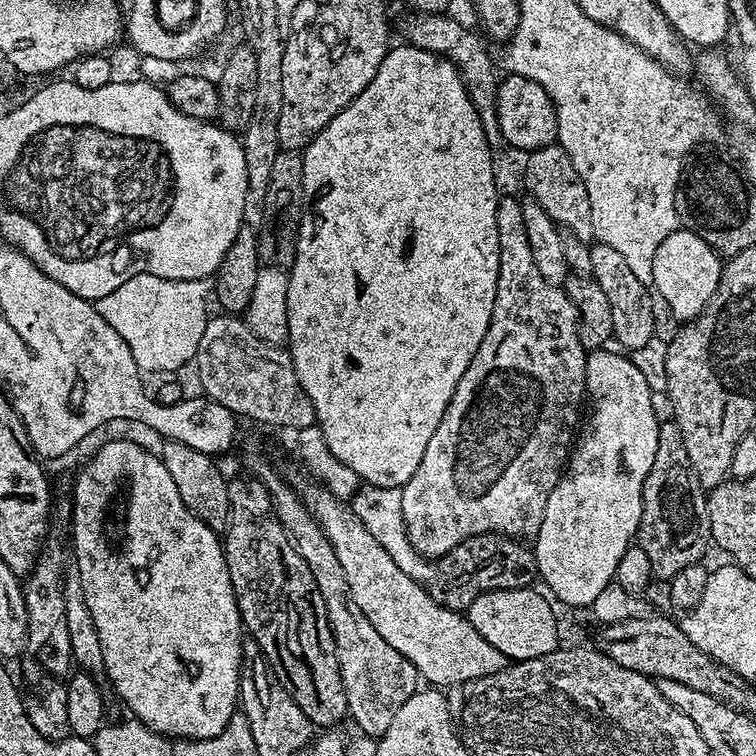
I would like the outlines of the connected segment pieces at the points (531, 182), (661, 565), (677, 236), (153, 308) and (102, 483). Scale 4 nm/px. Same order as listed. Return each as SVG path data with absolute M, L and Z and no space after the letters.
M559 143L527 153L524 164L524 188L527 195L546 210L548 217L564 232L572 232L579 240L591 241L596 231L590 218L590 194L578 178L566 150Z
M665 419L658 430L658 450L654 454L650 474L646 474L646 482L642 486L642 518L636 531L635 543L642 550L646 550L653 577L657 581L669 582L680 570L701 563L705 559L703 556L708 544L710 548L711 540L706 489L698 482L694 466L690 466L690 458L686 455L686 442L682 442L682 430L678 430L675 419Z
M683 226L677 227L675 232L662 238L662 246L654 250L654 278L651 287L656 288L655 295L668 303L672 316L679 322L687 322L714 298L714 290L718 290L720 273L722 271L722 257L714 251L706 241L697 234Z
M138 274L118 290L106 294L106 298L95 301L98 314L118 330L122 342L130 346L130 354L134 354L134 362L141 373L166 372L162 374L176 374L183 364L191 365L196 359L198 342L202 342L202 330L206 330L210 319L208 312L208 300L213 299L214 284L211 279L206 280L171 280L170 278L158 278L154 274Z
M108 440L88 461L76 476L76 485L70 495L72 518L72 544L76 547L74 563L81 574L82 590L85 591L86 606L98 626L98 639L102 641L102 662L107 683L112 683L120 700L129 708L131 715L150 730L161 732L169 738L181 740L205 740L214 738L226 730L230 718L237 715L240 703L240 663L246 629L240 619L234 586L230 582L230 570L226 566L221 537L189 510L174 486L174 478L163 465L161 457L154 451L147 452L132 440Z

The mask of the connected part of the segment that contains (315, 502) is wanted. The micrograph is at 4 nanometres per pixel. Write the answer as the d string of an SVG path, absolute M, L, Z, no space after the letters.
M309 482L304 492L302 488L302 499L322 526L330 546L334 546L338 566L342 566L342 574L346 574L346 586L354 602L358 602L358 610L370 618L370 626L374 626L398 654L405 656L429 685L470 682L505 668L506 657L470 626L467 615L452 612L434 602L421 581L398 570L394 558L378 546L374 534L362 526L345 501L334 498L330 490L315 482Z

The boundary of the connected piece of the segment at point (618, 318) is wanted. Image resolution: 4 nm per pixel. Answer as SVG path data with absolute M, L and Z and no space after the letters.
M596 242L591 245L590 266L592 279L598 282L598 286L602 286L607 300L610 301L610 314L614 314L612 335L615 343L620 343L621 345L617 345L624 350L646 346L646 342L650 342L657 335L656 312L652 309L653 297L649 289L642 282L638 282L638 277L631 272L626 258L622 258L622 254L618 254L618 250L614 250L609 244Z

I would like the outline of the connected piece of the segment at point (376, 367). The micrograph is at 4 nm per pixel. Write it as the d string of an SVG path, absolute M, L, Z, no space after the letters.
M407 42L401 45L401 48L389 47L370 86L303 149L302 186L306 203L302 208L304 217L298 220L296 257L288 272L286 290L286 351L292 357L302 390L306 390L314 406L330 454L350 466L361 482L399 489L414 478L414 470L418 470L418 462L422 462L422 454L426 454L430 437L438 430L438 422L442 422L442 414L446 414L446 406L450 406L450 398L462 374L466 374L466 366L470 366L474 354L478 354L478 346L482 346L482 338L486 338L494 310L494 294L498 290L500 253L496 217L498 191L496 172L492 169L494 148L486 138L478 110L474 110L474 102L470 102L462 78L449 60Z

